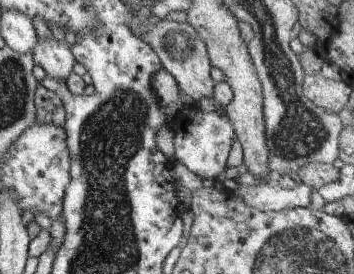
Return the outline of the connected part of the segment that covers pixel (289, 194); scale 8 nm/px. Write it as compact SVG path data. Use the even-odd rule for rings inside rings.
M260 183L241 186L235 194L247 207L271 212L295 207L307 207L311 203L313 188L303 183L294 189L283 188L277 183Z

